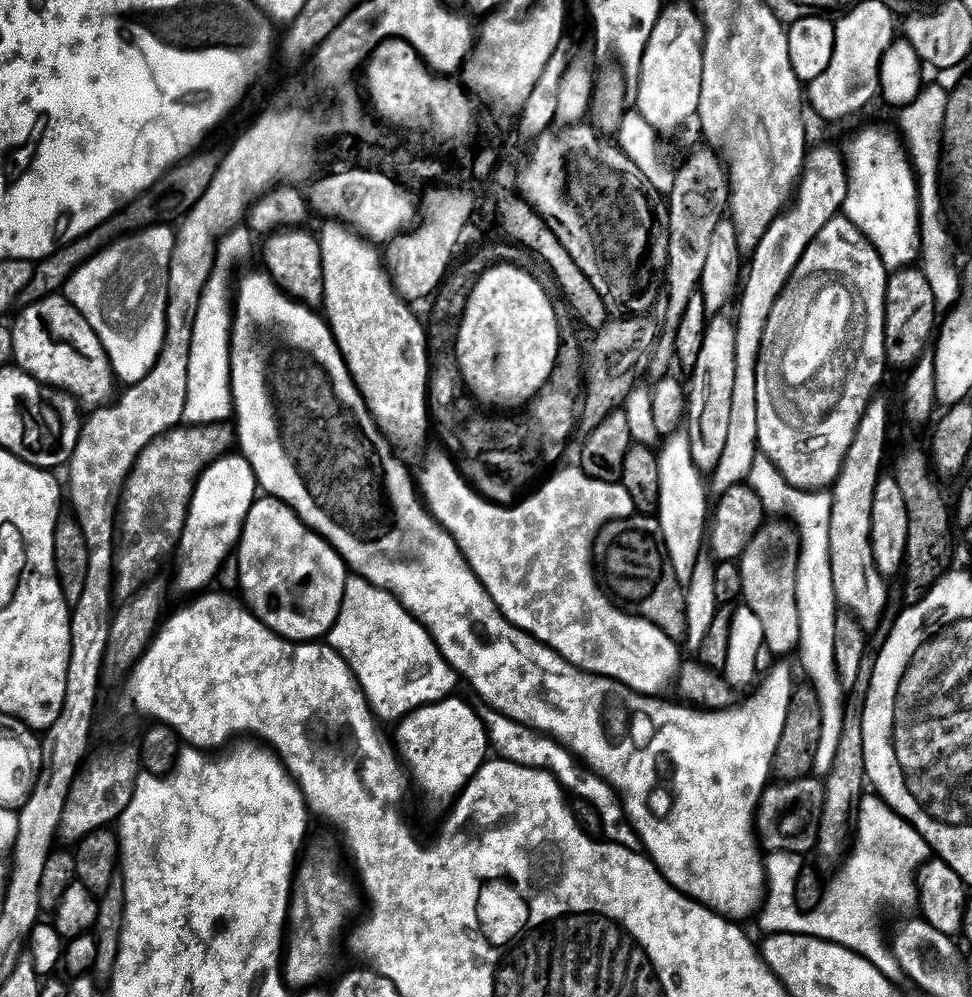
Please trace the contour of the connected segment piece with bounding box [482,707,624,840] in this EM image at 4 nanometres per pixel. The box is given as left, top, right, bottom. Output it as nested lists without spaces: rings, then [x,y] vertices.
[[[485,707],[482,715],[484,724],[488,727],[491,747],[499,759],[509,760],[518,766],[526,766],[534,770],[551,772],[569,793],[577,792],[581,796],[579,797],[581,801],[591,804],[593,800],[596,800],[593,807],[600,812],[602,819],[608,816],[607,824],[612,824],[612,836],[620,836],[620,840],[624,840],[624,832],[616,832],[616,828],[620,828],[620,820],[616,820],[616,816],[620,816],[622,801],[620,793],[612,785],[585,767],[577,757],[572,755],[569,749],[565,748],[560,741],[552,739],[551,736],[537,732],[534,728],[528,728],[525,724],[520,724],[508,716],[503,716],[502,713],[495,712],[490,707]]]

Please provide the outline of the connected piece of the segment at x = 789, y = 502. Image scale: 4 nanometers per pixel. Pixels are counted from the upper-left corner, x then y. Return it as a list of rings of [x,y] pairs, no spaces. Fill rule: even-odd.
[[[757,453],[754,466],[748,479],[749,487],[753,488],[762,498],[764,509],[774,516],[784,514],[784,510],[799,512],[801,525],[812,524],[814,532],[812,535],[805,533],[801,537],[800,564],[808,564],[808,556],[816,556],[812,564],[816,564],[816,572],[820,576],[828,576],[828,580],[834,580],[833,564],[830,558],[830,514],[833,512],[833,496],[831,491],[823,491],[821,494],[810,493],[807,489],[796,488],[785,478],[773,460],[764,453]]]

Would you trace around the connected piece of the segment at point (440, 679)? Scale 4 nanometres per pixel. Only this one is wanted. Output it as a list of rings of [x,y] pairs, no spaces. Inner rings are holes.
[[[349,575],[342,610],[334,626],[329,630],[326,642],[350,666],[356,681],[360,684],[360,689],[364,692],[364,697],[368,699],[368,705],[381,721],[405,720],[410,713],[417,712],[419,708],[425,708],[427,704],[437,704],[440,700],[449,699],[455,693],[452,691],[458,683],[456,671],[448,665],[440,648],[432,641],[432,635],[391,592],[374,586],[361,576]]]

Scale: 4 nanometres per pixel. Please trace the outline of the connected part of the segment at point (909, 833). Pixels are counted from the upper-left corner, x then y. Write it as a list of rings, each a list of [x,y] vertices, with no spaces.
[[[865,795],[860,806],[854,851],[847,859],[848,866],[842,878],[827,893],[826,903],[815,910],[800,908],[796,901],[798,884],[794,881],[794,868],[792,872],[793,855],[774,852],[766,860],[768,882],[758,921],[768,934],[789,932],[840,944],[869,960],[875,968],[882,970],[887,980],[895,981],[901,971],[889,941],[886,936],[884,940],[884,932],[880,929],[880,911],[883,908],[917,907],[918,873],[932,855],[932,848],[914,825],[903,820],[879,796]]]

